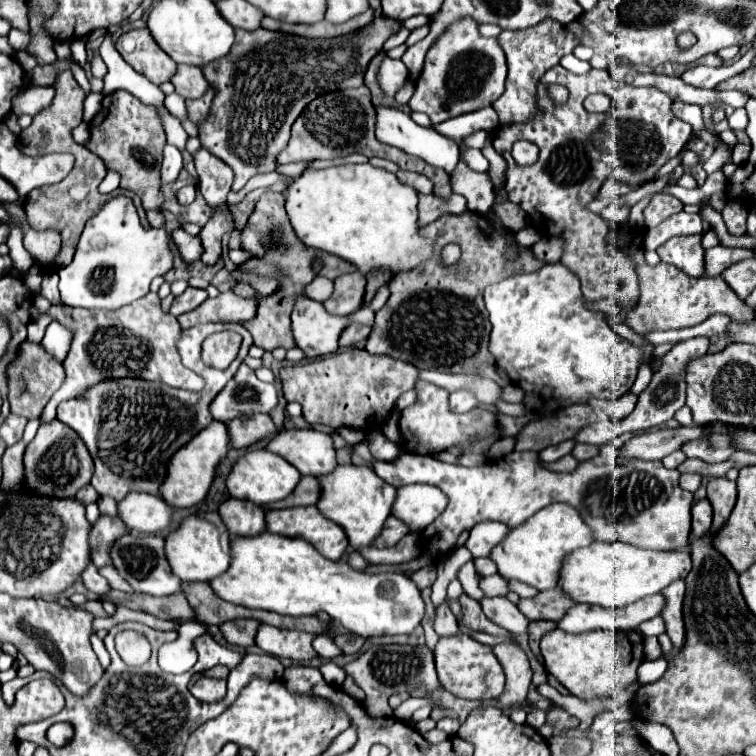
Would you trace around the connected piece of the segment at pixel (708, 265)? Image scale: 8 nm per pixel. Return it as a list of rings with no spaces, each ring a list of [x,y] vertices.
[[[716,245],[716,247],[704,251],[704,269],[706,269],[704,275],[706,277],[718,277],[730,265],[734,265],[742,259],[750,259],[750,257],[754,257],[754,251],[750,251],[750,249]]]

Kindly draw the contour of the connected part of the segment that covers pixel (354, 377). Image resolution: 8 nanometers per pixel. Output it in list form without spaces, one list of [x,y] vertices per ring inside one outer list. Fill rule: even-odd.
[[[346,349],[306,365],[296,363],[280,369],[284,399],[300,403],[302,415],[310,425],[320,423],[334,429],[340,425],[362,431],[380,429],[398,397],[412,389],[416,379],[418,369],[412,363],[388,355],[370,355],[366,349]]]

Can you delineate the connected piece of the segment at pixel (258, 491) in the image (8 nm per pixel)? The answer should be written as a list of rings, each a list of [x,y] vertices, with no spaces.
[[[254,449],[254,451],[244,453],[234,463],[230,475],[226,477],[226,489],[236,499],[246,499],[246,501],[264,505],[264,503],[274,503],[288,497],[294,491],[298,481],[300,481],[300,473],[286,459],[266,449]]]

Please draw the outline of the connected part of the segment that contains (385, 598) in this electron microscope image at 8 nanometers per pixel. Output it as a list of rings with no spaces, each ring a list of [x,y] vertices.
[[[274,533],[256,535],[252,539],[234,537],[230,541],[230,567],[220,577],[210,581],[214,593],[234,605],[242,605],[248,609],[266,609],[280,615],[316,615],[316,611],[326,611],[334,621],[342,623],[348,631],[362,637],[380,637],[380,635],[400,635],[412,633],[422,617],[424,617],[424,601],[420,597],[414,581],[402,573],[380,573],[380,575],[364,575],[358,569],[348,567],[346,563],[336,563],[320,557],[318,551],[304,539],[280,537]]]

